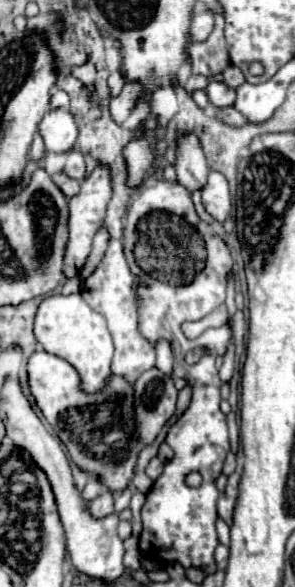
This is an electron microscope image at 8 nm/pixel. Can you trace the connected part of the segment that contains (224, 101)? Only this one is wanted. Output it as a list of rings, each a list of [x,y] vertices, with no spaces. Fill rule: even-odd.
[[[213,81],[213,83],[209,83],[205,87],[205,95],[209,97],[209,101],[215,107],[229,107],[235,101],[235,91],[229,89],[229,87],[225,87],[223,83],[217,83],[217,81]]]

